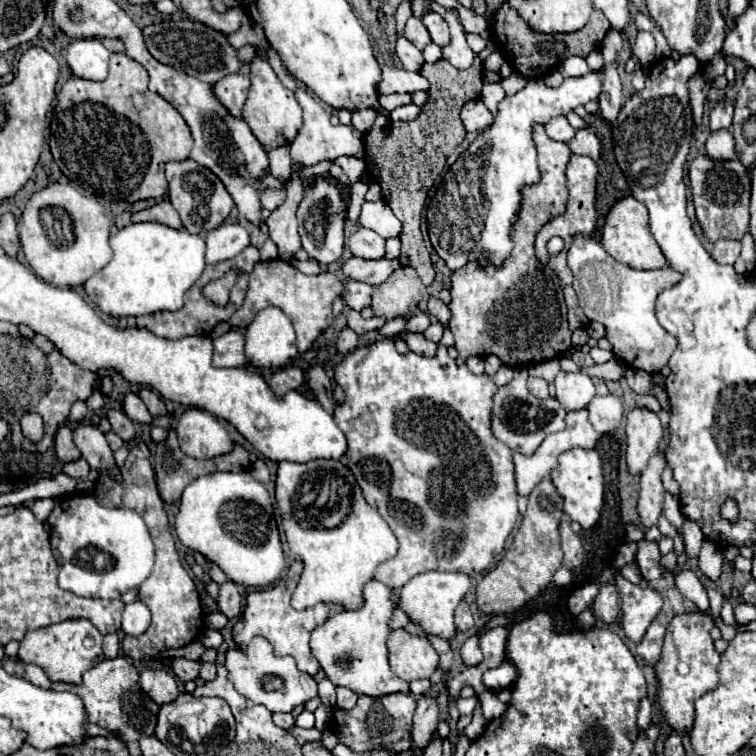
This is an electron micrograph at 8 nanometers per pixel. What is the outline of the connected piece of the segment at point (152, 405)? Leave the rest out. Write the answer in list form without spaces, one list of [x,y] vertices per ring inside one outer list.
[[[141,389],[141,391],[139,391],[139,397],[141,397],[141,401],[147,405],[147,409],[149,409],[149,413],[151,413],[153,417],[159,417],[159,415],[165,415],[165,413],[167,413],[167,407],[165,407],[163,399],[161,399],[155,391],[151,391],[151,389]]]

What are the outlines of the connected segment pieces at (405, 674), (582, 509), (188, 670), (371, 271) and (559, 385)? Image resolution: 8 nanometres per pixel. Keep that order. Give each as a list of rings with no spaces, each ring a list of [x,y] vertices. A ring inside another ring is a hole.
[[[395,629],[387,639],[389,665],[403,681],[429,679],[439,665],[439,655],[427,637],[411,635],[405,629]]]
[[[571,449],[567,453],[561,453],[559,467],[551,473],[551,479],[557,491],[563,495],[563,511],[571,517],[571,521],[577,521],[585,531],[589,531],[601,517],[605,491],[603,465],[597,449]]]
[[[181,657],[173,659],[169,663],[169,669],[181,681],[191,681],[191,679],[197,679],[197,675],[199,675],[199,663],[197,661],[189,661],[189,659],[181,659]]]
[[[351,257],[343,263],[343,273],[347,279],[355,279],[355,281],[363,281],[369,285],[381,285],[383,281],[387,281],[387,277],[395,271],[401,269],[403,263],[401,259],[361,259],[361,257]]]
[[[561,371],[555,377],[555,389],[557,389],[557,401],[567,409],[583,409],[593,397],[595,397],[595,385],[585,373],[565,373]]]

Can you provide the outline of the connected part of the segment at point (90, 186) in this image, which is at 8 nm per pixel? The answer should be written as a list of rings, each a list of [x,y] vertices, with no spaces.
[[[113,53],[109,63],[109,77],[105,81],[97,83],[71,75],[57,95],[57,105],[53,111],[55,121],[51,121],[51,153],[63,175],[83,191],[105,201],[129,203],[139,199],[163,197],[167,193],[167,181],[163,175],[165,163],[183,161],[189,157],[193,137],[187,129],[187,123],[173,105],[169,105],[157,93],[151,93],[147,89],[147,83],[149,75],[137,61],[133,61],[125,53]]]

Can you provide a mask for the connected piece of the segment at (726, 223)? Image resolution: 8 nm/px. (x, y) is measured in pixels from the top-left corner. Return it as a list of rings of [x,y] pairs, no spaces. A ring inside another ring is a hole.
[[[697,155],[689,167],[691,193],[697,211],[697,219],[709,241],[719,239],[741,239],[749,225],[749,199],[751,199],[751,177],[747,167],[739,159],[713,161],[707,155]]]

